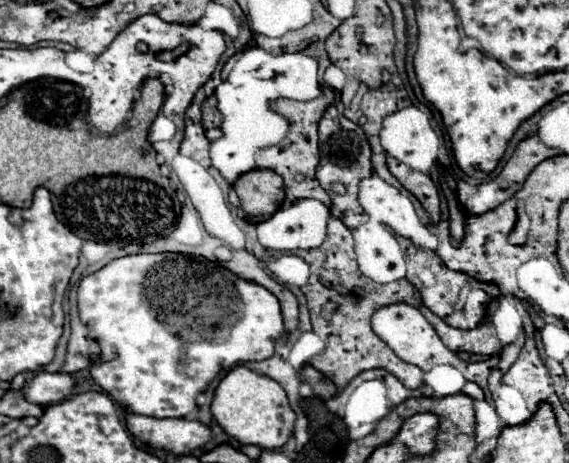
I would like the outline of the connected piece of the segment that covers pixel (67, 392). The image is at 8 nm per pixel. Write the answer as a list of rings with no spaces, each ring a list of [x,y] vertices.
[[[38,372],[32,378],[32,382],[22,388],[22,396],[32,404],[48,406],[48,404],[64,402],[66,398],[70,398],[72,388],[74,388],[74,380],[70,374]]]

